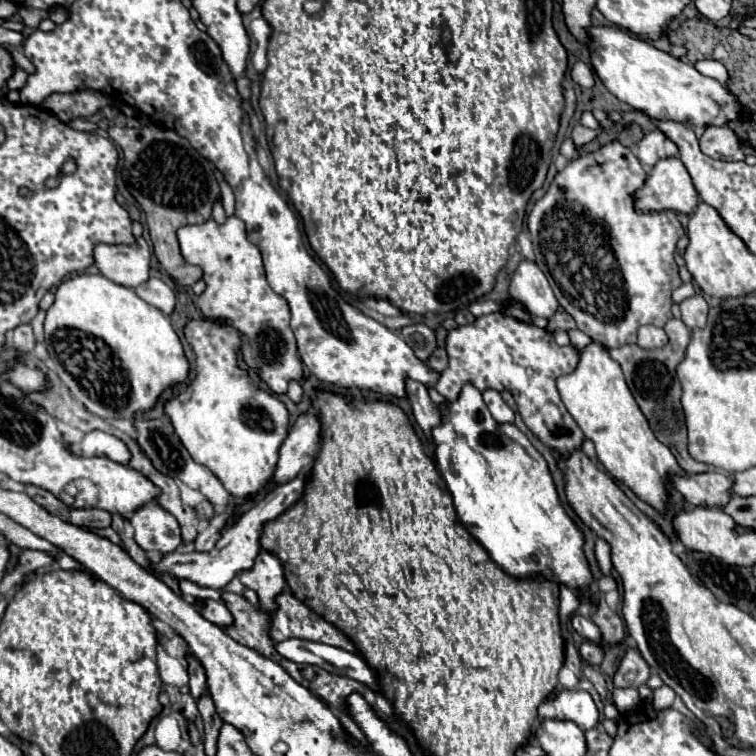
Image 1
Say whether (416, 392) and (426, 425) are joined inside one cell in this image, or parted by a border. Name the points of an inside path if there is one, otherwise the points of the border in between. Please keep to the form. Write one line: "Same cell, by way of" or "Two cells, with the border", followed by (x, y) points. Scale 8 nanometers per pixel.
Same cell, by way of (417, 409)

